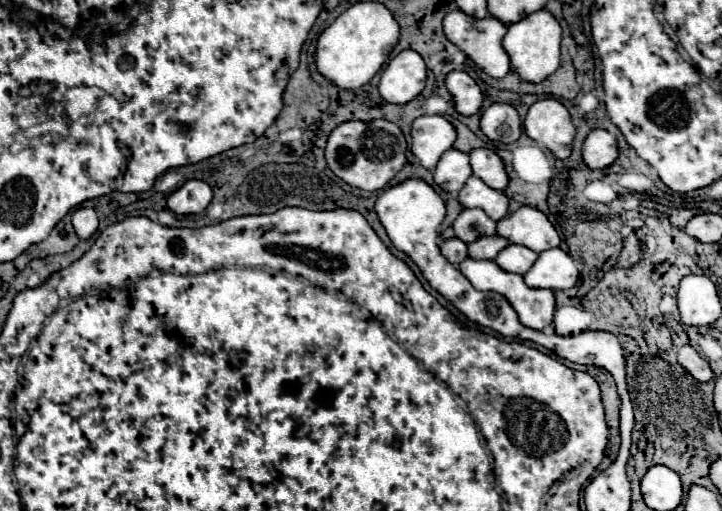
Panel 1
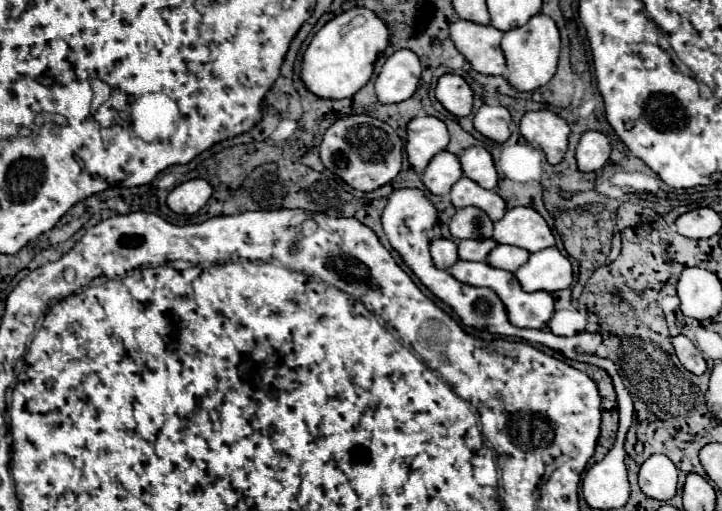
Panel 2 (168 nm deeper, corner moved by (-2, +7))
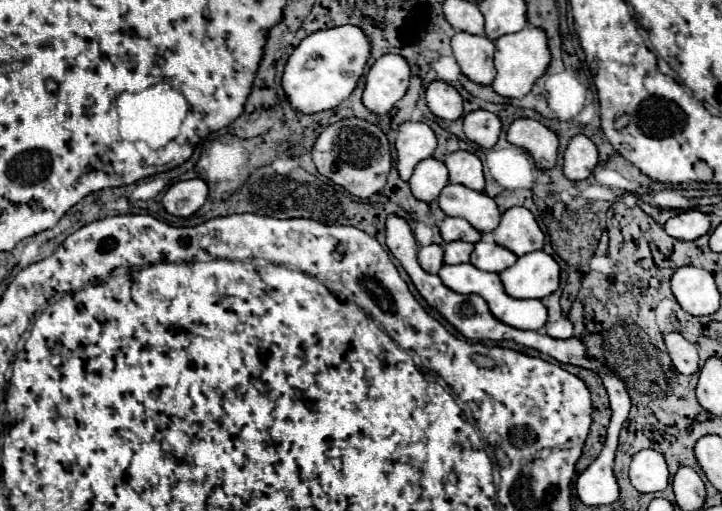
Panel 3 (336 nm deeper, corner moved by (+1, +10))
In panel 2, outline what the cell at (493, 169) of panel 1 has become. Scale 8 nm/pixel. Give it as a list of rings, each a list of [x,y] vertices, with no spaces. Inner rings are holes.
[[[469,147],[459,157],[461,171],[471,181],[479,183],[483,189],[495,189],[497,187],[497,169],[493,163],[493,157],[483,147]]]

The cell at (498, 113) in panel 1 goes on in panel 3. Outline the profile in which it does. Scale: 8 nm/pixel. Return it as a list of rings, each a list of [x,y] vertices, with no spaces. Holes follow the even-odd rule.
[[[474,110],[464,116],[464,132],[472,142],[484,148],[492,148],[502,132],[502,122],[494,112]]]

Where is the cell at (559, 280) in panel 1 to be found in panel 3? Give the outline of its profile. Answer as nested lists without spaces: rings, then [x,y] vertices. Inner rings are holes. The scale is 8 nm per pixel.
[[[536,250],[520,256],[500,278],[512,298],[546,298],[560,286],[560,266],[550,254]]]

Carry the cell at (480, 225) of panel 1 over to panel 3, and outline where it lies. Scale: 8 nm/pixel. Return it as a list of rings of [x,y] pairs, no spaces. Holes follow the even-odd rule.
[[[446,216],[440,224],[440,236],[444,238],[444,242],[454,242],[454,240],[464,240],[464,242],[480,242],[482,234],[464,218],[452,218]]]

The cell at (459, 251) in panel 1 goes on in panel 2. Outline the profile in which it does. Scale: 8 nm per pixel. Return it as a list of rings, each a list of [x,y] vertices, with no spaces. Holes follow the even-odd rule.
[[[437,239],[431,243],[431,259],[437,269],[449,269],[457,261],[457,245],[451,239]]]

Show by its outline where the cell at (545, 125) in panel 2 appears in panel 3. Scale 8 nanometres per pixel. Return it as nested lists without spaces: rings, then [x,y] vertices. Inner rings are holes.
[[[518,118],[510,124],[508,142],[528,150],[540,170],[554,168],[558,156],[558,136],[542,122],[532,118]]]

